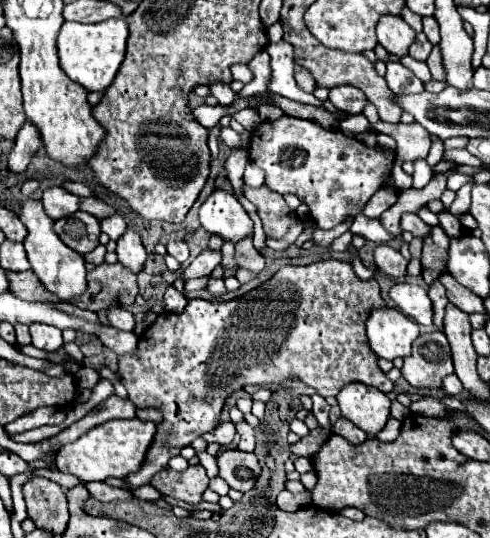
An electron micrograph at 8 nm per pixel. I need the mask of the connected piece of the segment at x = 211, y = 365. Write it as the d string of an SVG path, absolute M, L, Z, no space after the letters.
M327 259L311 265L283 265L269 281L231 301L213 303L205 299L189 299L183 313L161 313L139 339L139 355L119 357L119 377L129 399L139 409L155 407L163 411L163 421L157 425L155 443L151 443L143 467L123 481L129 489L149 483L151 477L157 471L163 471L167 461L179 455L185 445L191 445L193 439L213 431L219 425L225 399L247 385L299 379L313 387L321 397L335 397L345 383L361 381L389 393L393 383L379 369L379 357L371 353L365 333L365 323L371 311L383 307L385 301L379 295L375 277L369 283L363 283L363 279L355 275L351 263Z

